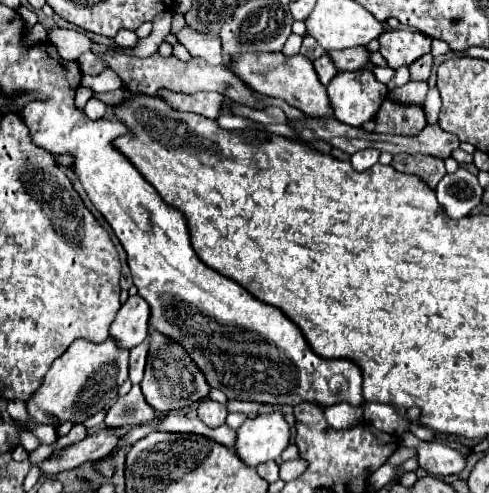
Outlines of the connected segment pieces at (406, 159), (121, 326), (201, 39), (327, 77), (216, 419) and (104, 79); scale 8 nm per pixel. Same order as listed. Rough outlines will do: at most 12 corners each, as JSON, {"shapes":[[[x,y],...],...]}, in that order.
{"shapes":[[[394,155],[392,167],[420,177],[430,189],[446,175],[442,159]],[[128,297],[110,327],[120,349],[148,337],[148,303]],[[184,25],[176,39],[192,57],[224,63],[220,35]],[[328,55],[314,61],[316,75],[324,87],[336,75]],[[212,399],[198,403],[198,419],[208,427],[226,423],[226,405]],[[112,69],[96,77],[80,75],[80,87],[96,93],[122,89],[120,79],[112,75]]]}

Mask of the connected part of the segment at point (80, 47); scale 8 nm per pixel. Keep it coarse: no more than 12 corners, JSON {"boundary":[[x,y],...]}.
{"boundary":[[58,29],[48,33],[60,57],[76,61],[92,45],[86,35]]}

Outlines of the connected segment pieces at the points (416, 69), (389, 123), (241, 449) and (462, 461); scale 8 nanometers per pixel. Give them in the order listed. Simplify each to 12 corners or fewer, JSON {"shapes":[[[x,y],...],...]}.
{"shapes":[[[432,55],[410,65],[410,81],[428,81]],[[384,99],[374,133],[418,135],[426,127],[422,105]],[[282,413],[248,417],[234,453],[250,467],[278,459],[290,441]],[[410,433],[402,445],[418,449],[420,467],[434,477],[458,475],[466,457],[438,441]]]}

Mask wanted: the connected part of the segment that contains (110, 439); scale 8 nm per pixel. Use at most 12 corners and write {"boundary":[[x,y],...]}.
{"boundary":[[92,431],[86,439],[50,455],[38,467],[58,475],[102,459],[116,435]]}

